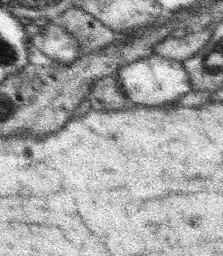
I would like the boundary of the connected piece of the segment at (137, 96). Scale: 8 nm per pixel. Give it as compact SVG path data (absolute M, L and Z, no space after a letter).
M157 54L129 63L127 67L120 69L114 77L126 98L131 100L134 105L168 105L179 99L181 95L193 91L190 73L186 71L183 63Z

